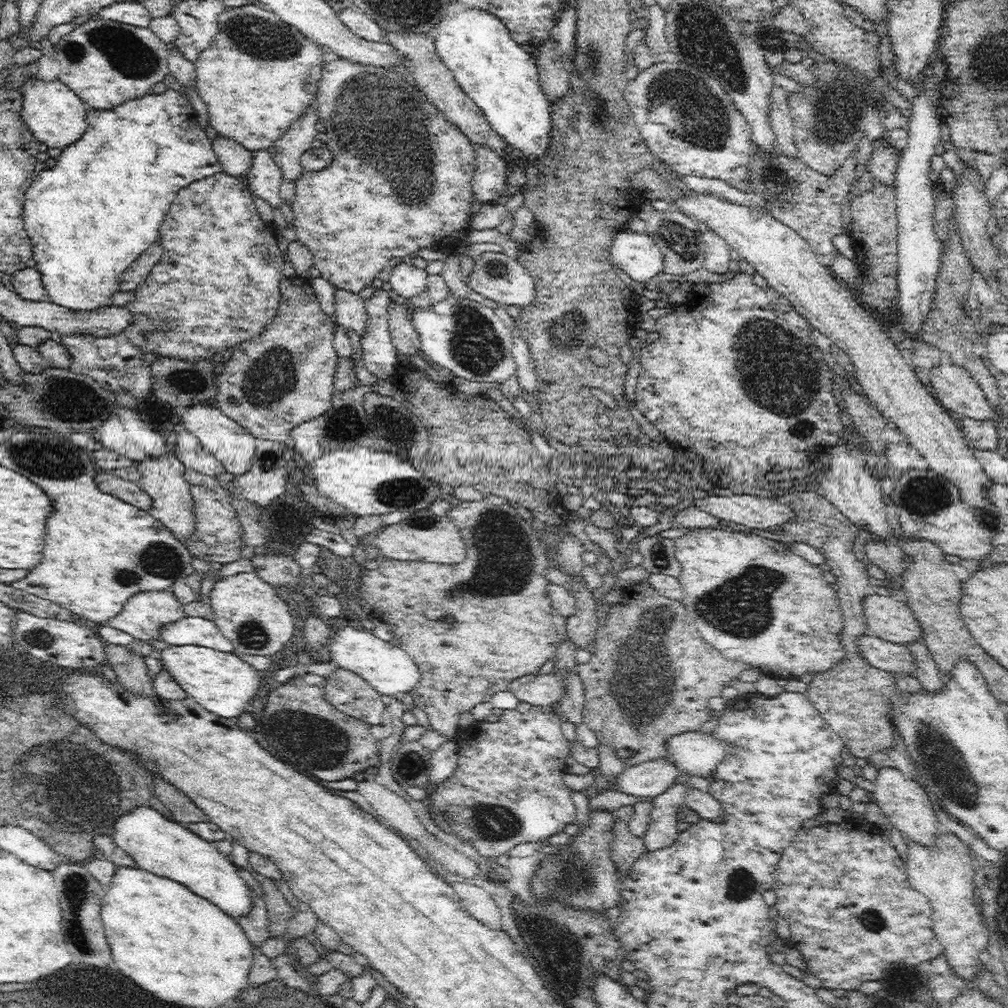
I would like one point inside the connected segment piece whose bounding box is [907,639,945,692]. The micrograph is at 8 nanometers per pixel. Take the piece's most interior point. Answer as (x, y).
(927, 673)

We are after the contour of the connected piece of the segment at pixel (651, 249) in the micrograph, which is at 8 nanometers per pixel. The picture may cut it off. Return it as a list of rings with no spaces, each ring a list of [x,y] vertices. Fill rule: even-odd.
[[[619,232],[610,248],[610,260],[638,282],[649,282],[664,270],[664,253],[646,232]]]

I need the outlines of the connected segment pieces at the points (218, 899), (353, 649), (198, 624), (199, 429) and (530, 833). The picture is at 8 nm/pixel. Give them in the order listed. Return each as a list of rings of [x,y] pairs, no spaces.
[[[138,806],[117,818],[110,837],[134,859],[136,869],[177,881],[231,918],[240,919],[252,911],[253,896],[246,884],[247,876],[228,860],[228,855],[219,853],[211,842],[190,832],[184,824],[168,820],[153,808]]]
[[[346,626],[340,632],[336,632],[336,639],[327,646],[334,665],[358,674],[381,695],[396,696],[409,693],[420,681],[421,673],[414,659],[404,649],[376,637],[372,630],[364,631]]]
[[[186,616],[176,622],[165,624],[160,632],[160,640],[157,648],[188,644],[227,653],[234,652],[234,645],[220,632],[213,620],[197,616]]]
[[[210,402],[210,404],[201,404],[192,407],[186,407],[181,415],[180,423],[193,435],[198,438],[201,446],[205,448],[208,454],[215,457],[220,462],[222,468],[234,477],[240,477],[250,471],[255,456],[254,436],[243,427],[223,416],[222,412]]]
[[[527,702],[504,711],[497,719],[475,720],[459,731],[456,770],[450,778],[437,785],[436,791],[430,795],[429,808],[444,813],[453,832],[472,843],[486,858],[508,854],[520,843],[546,843],[553,834],[562,832],[567,824],[576,822],[573,790],[566,786],[563,777],[571,744],[566,739],[566,729],[556,710],[542,713],[541,707]]]

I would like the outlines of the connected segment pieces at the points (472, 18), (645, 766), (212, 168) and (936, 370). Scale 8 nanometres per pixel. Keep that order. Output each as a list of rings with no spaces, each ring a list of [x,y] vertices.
[[[465,8],[457,14],[448,13],[435,26],[433,38],[442,63],[454,73],[456,82],[482,110],[492,130],[495,130],[506,141],[509,149],[516,148],[524,154],[520,160],[521,164],[544,156],[544,152],[551,145],[551,102],[540,87],[540,73],[535,58],[528,52],[524,52],[520,45],[510,38],[505,24],[489,12],[477,8]]]
[[[660,757],[626,767],[616,778],[616,790],[653,799],[666,792],[680,775],[678,765],[674,765],[666,757]]]
[[[166,89],[162,93],[150,91],[149,94],[126,100],[124,104],[118,104],[118,106],[108,108],[108,110],[88,109],[86,122],[87,128],[80,140],[62,150],[55,166],[38,172],[30,188],[26,190],[23,202],[23,221],[25,230],[33,244],[35,267],[41,274],[41,281],[44,285],[47,299],[68,310],[92,312],[92,310],[112,305],[112,296],[120,290],[118,280],[120,280],[122,272],[146,251],[152,243],[159,240],[160,226],[164,216],[170,210],[172,202],[176,200],[178,192],[197,180],[222,172],[223,168],[218,155],[213,149],[212,141],[208,139],[206,132],[198,125],[198,116],[196,116],[194,106],[183,91],[174,91],[172,89]]]
[[[936,364],[930,372],[934,396],[946,411],[957,412],[961,419],[990,421],[994,411],[975,378],[961,366]]]

